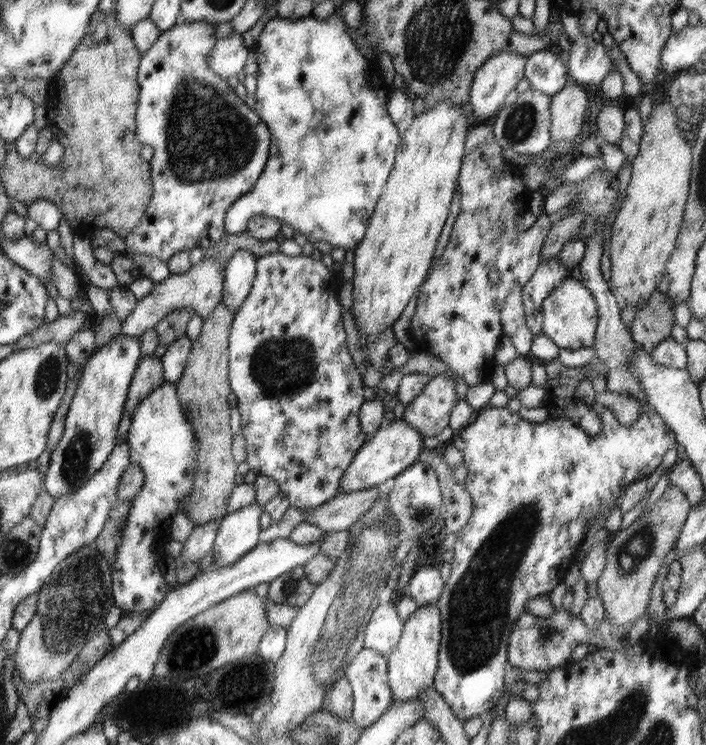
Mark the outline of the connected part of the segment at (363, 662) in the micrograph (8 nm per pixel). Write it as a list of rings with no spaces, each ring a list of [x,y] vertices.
[[[362,649],[350,659],[345,669],[345,678],[350,682],[353,695],[353,714],[351,720],[360,728],[366,729],[377,722],[394,703],[388,681],[388,664],[383,655],[374,649]]]

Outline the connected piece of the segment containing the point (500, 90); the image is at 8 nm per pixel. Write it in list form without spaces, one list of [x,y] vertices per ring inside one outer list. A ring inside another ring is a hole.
[[[513,50],[494,53],[473,78],[470,98],[474,124],[490,120],[504,104],[506,94],[512,92],[524,78],[524,68],[528,56]]]

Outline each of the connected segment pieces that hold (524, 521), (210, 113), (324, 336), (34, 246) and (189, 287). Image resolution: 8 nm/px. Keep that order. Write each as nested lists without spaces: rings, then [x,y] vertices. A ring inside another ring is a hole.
[[[594,403],[590,407],[602,419],[602,430],[595,435],[582,430],[582,427],[574,424],[570,418],[552,418],[549,416],[544,422],[538,424],[529,422],[521,417],[519,413],[512,414],[506,407],[487,406],[476,413],[472,423],[461,429],[452,438],[452,445],[456,446],[463,455],[463,464],[468,472],[463,486],[468,490],[468,494],[472,496],[474,505],[472,505],[472,515],[470,515],[468,523],[462,527],[459,533],[456,533],[457,540],[454,544],[454,556],[450,562],[451,575],[448,577],[448,581],[445,582],[442,595],[440,595],[437,602],[442,615],[441,650],[440,664],[433,681],[433,688],[443,696],[454,715],[462,722],[480,717],[482,712],[486,712],[486,710],[492,711],[492,706],[502,698],[502,694],[504,694],[504,670],[506,670],[506,664],[509,661],[506,660],[506,644],[509,644],[509,637],[513,632],[514,624],[518,621],[520,615],[524,613],[526,602],[532,600],[532,598],[538,598],[538,596],[548,595],[554,590],[556,584],[562,582],[562,578],[569,572],[570,566],[576,562],[576,552],[582,546],[582,542],[578,542],[578,540],[584,540],[584,534],[586,534],[586,528],[588,528],[590,520],[596,520],[598,516],[602,516],[616,502],[616,498],[620,496],[620,488],[626,488],[638,479],[648,478],[652,475],[662,462],[666,452],[677,444],[677,438],[673,430],[670,430],[664,419],[650,405],[644,407],[640,417],[632,425],[622,425],[622,422],[618,421],[618,417],[613,411],[600,406],[600,404]]]
[[[204,20],[178,22],[167,31],[161,31],[158,40],[140,60],[136,136],[143,145],[148,144],[154,150],[149,161],[153,174],[153,196],[141,223],[123,239],[128,253],[158,258],[168,263],[170,258],[183,250],[204,250],[215,246],[228,234],[226,216],[230,208],[253,190],[258,178],[265,172],[272,147],[269,127],[257,111],[234,94],[228,80],[210,70],[210,51],[218,44],[217,25]]]
[[[280,252],[266,254],[256,262],[256,275],[250,292],[240,308],[237,310],[233,322],[232,333],[230,334],[230,385],[233,386],[234,396],[238,400],[236,406],[241,413],[241,433],[246,439],[246,464],[250,471],[256,475],[265,475],[272,478],[281,491],[284,492],[289,503],[294,508],[310,509],[316,508],[324,502],[340,493],[340,483],[343,480],[350,464],[357,456],[358,450],[368,440],[361,424],[358,424],[358,410],[361,410],[364,402],[364,382],[362,376],[352,362],[352,356],[346,348],[346,332],[340,316],[340,301],[338,301],[338,288],[334,274],[328,270],[328,266],[320,260],[314,260],[310,256],[286,256]]]
[[[2,235],[1,246],[10,260],[30,271],[42,282],[47,282],[47,277],[51,278],[52,252],[48,246],[40,245],[26,235],[15,240],[9,240]]]
[[[202,260],[199,264],[194,264],[184,274],[172,275],[169,278],[156,282],[152,292],[144,298],[138,299],[138,304],[132,310],[130,316],[121,323],[121,333],[125,336],[140,337],[146,330],[154,329],[157,322],[164,318],[166,314],[174,312],[176,308],[190,308],[194,313],[202,317],[202,322],[208,319],[214,307],[220,303],[222,288],[224,284],[225,266],[217,260]]]

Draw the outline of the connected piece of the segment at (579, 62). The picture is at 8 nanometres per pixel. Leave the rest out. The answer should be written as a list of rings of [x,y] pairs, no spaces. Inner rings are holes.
[[[562,11],[560,20],[570,41],[570,54],[565,55],[570,79],[579,84],[601,84],[615,64],[607,54],[607,49],[582,33],[579,15]]]

